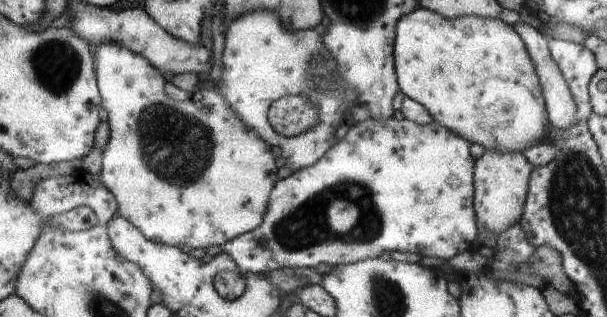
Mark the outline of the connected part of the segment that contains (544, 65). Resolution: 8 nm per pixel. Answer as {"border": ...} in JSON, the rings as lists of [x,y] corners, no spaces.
{"border":[[[526,23],[512,26],[513,30],[518,33],[518,36],[524,41],[526,50],[534,63],[540,84],[542,94],[545,100],[546,112],[548,113],[549,124],[559,131],[565,131],[568,127],[575,124],[578,118],[577,106],[573,99],[573,94],[566,84],[561,70],[556,62],[551,57],[549,51],[548,38],[543,36],[538,29],[531,27]]]}

